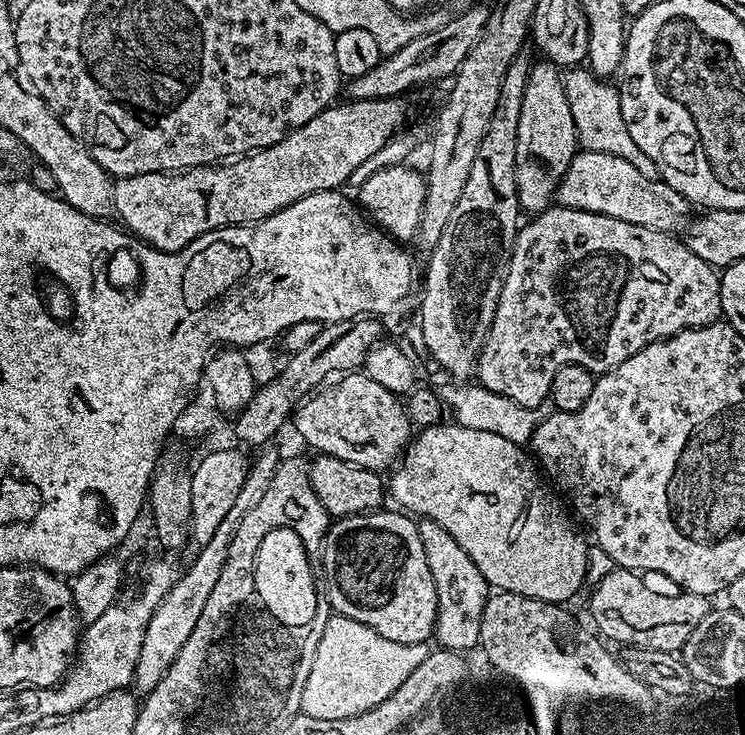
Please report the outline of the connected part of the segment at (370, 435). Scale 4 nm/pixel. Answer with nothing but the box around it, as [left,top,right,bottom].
[294,371,414,473]

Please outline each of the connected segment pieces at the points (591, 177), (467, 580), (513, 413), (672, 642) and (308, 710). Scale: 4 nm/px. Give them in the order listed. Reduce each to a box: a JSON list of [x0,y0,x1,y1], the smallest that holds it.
[[554,151,690,233],[416,519,490,653],[436,380,555,445],[588,567,710,653],[300,615,429,719]]

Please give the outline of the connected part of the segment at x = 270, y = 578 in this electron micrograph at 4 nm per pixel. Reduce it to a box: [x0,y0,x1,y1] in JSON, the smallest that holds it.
[254,528,322,627]

